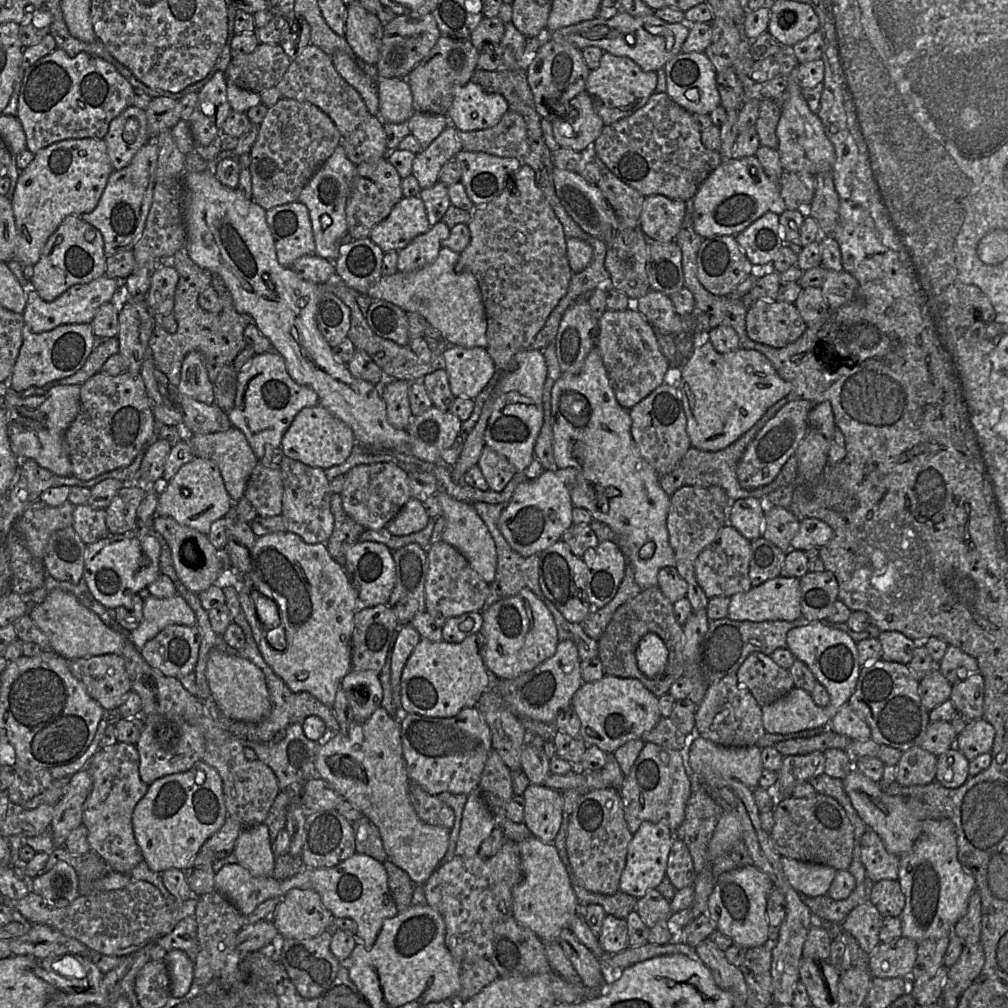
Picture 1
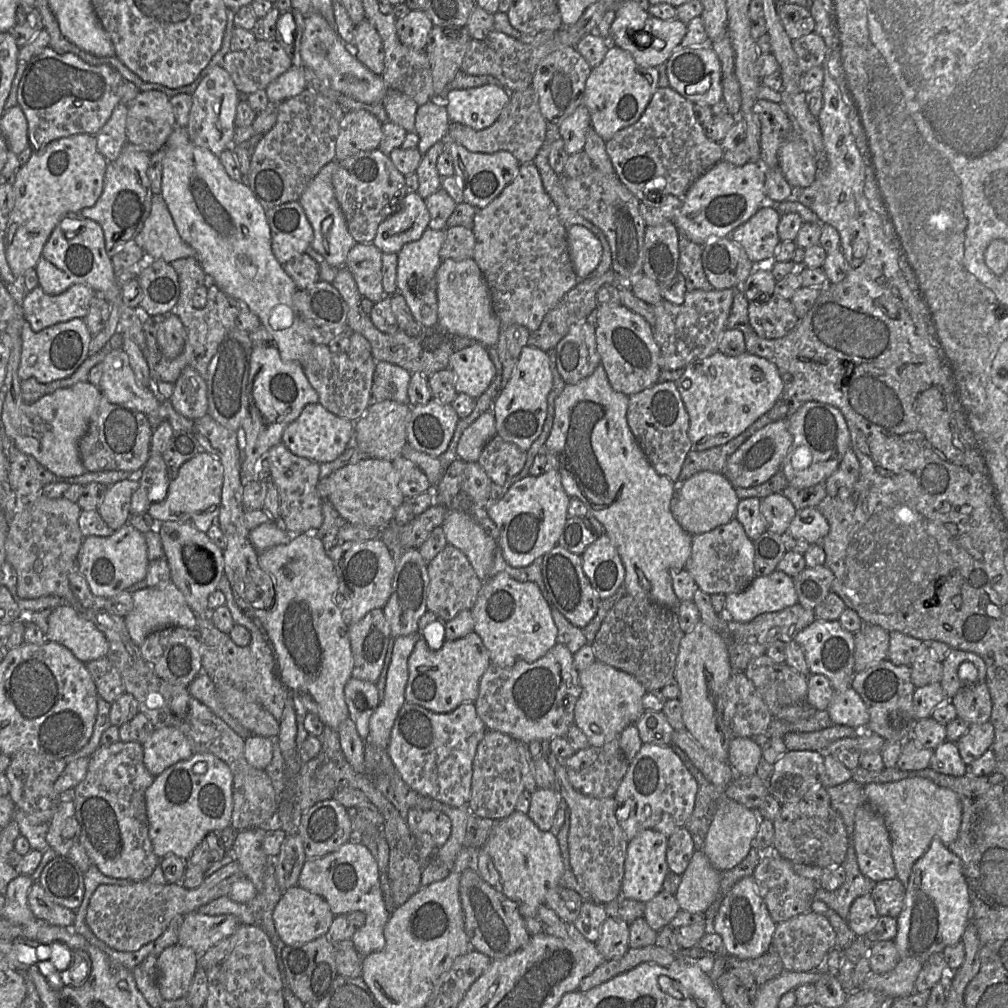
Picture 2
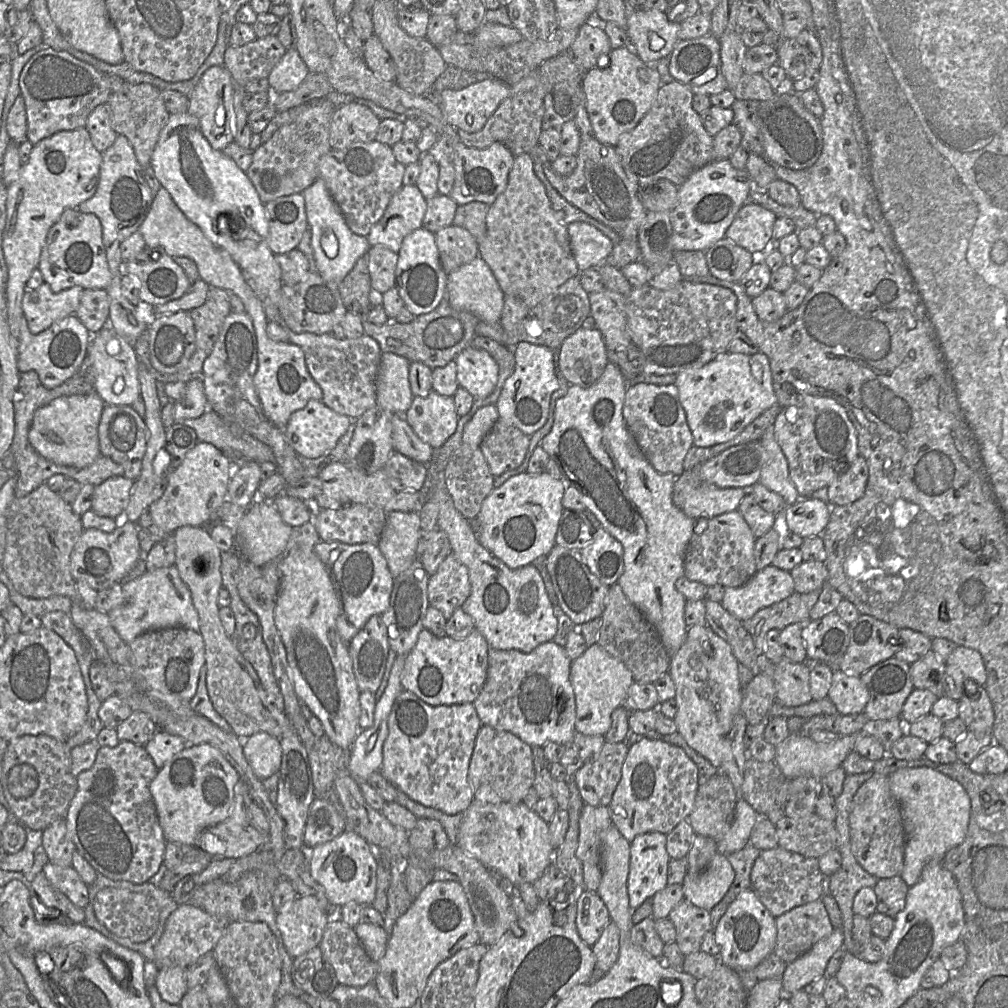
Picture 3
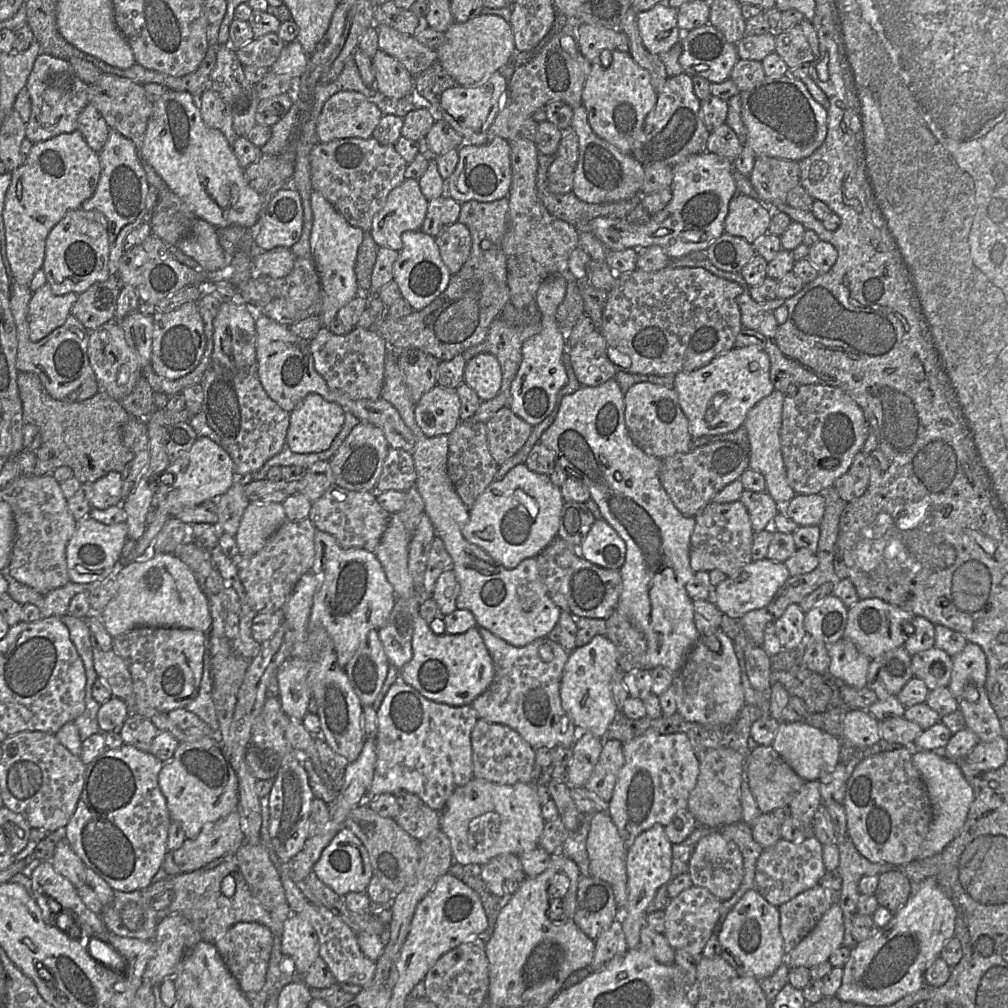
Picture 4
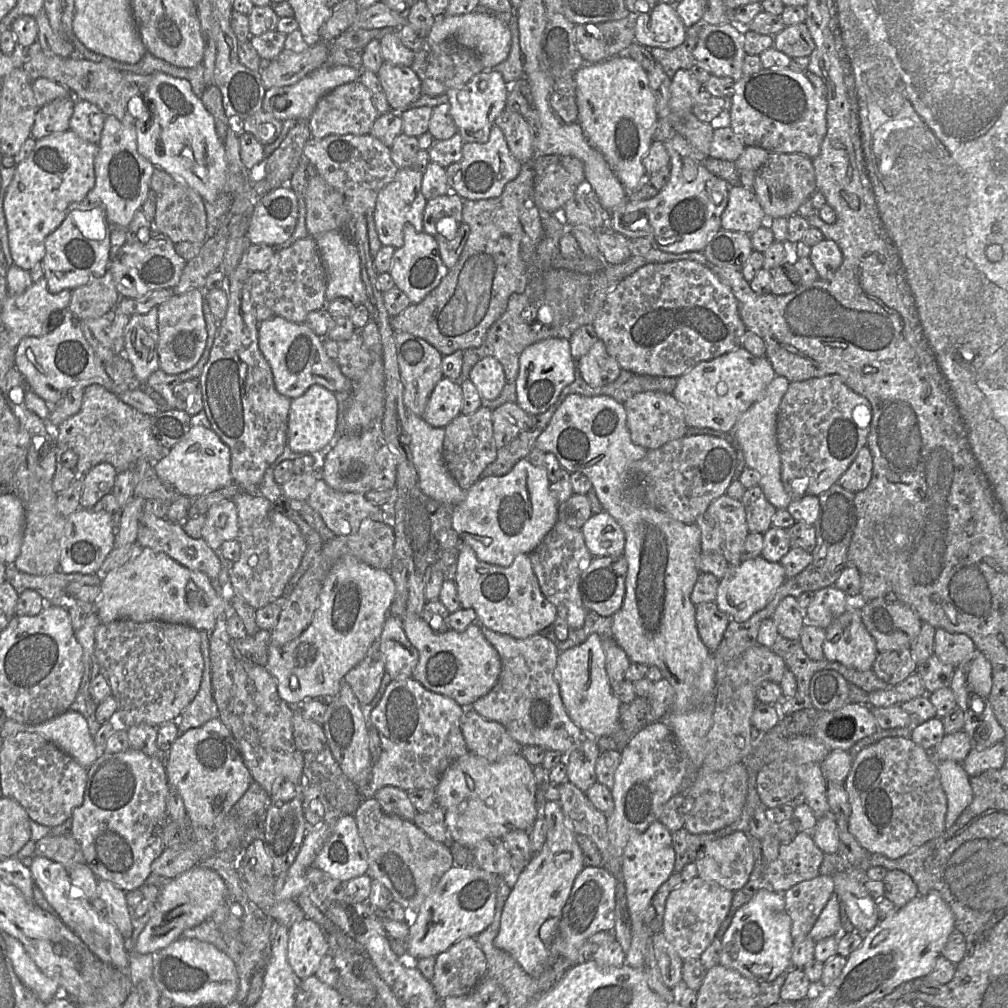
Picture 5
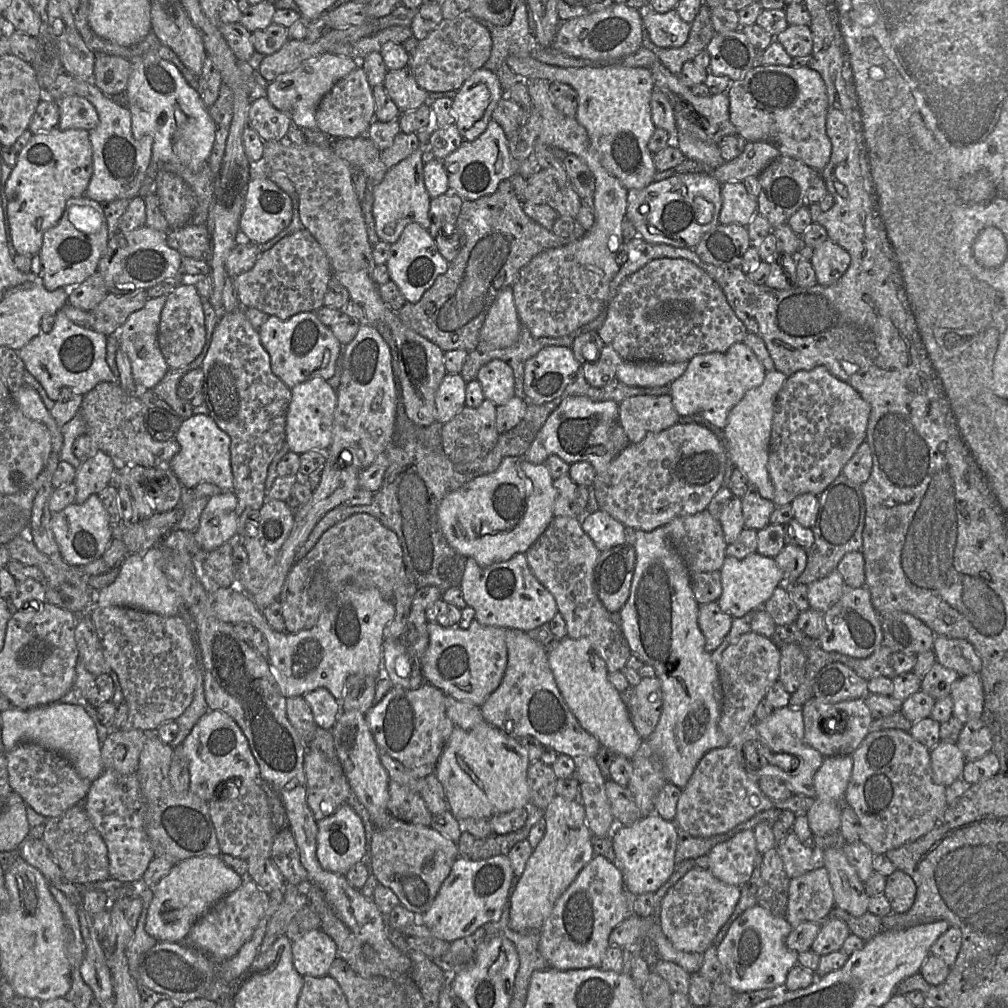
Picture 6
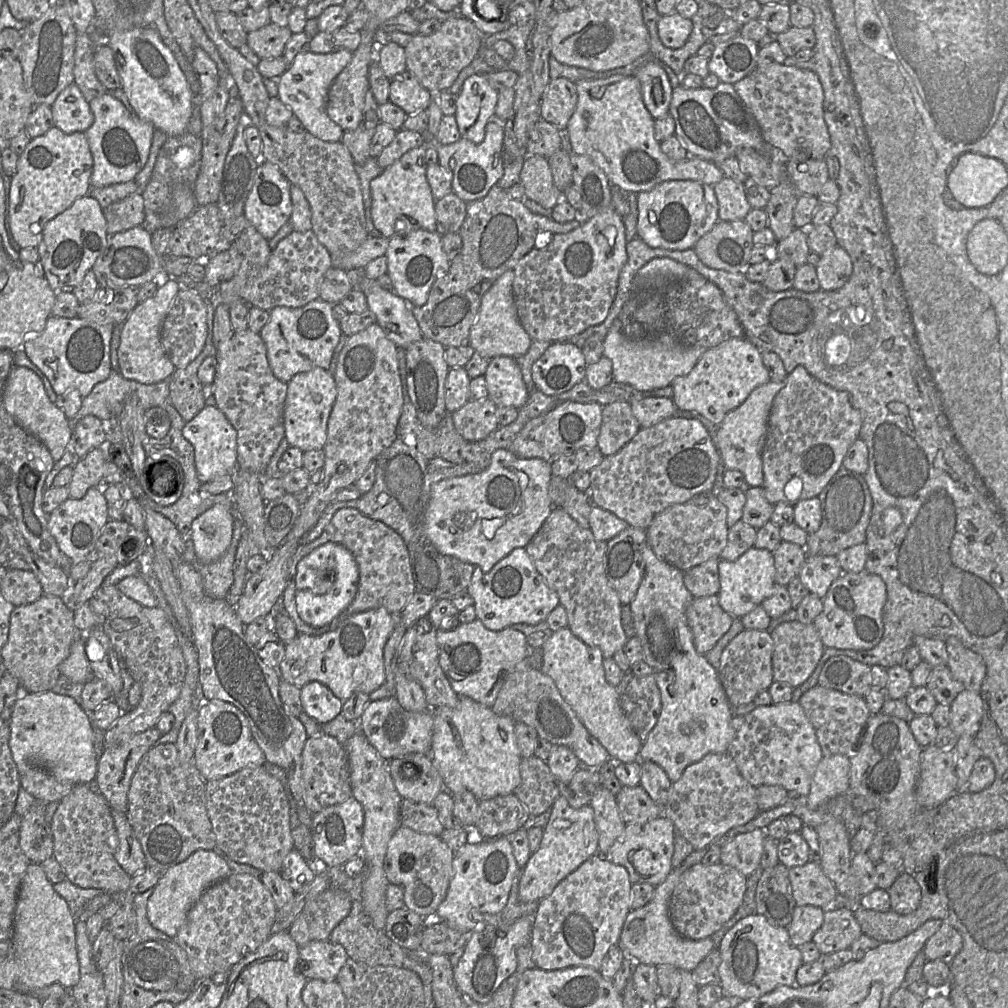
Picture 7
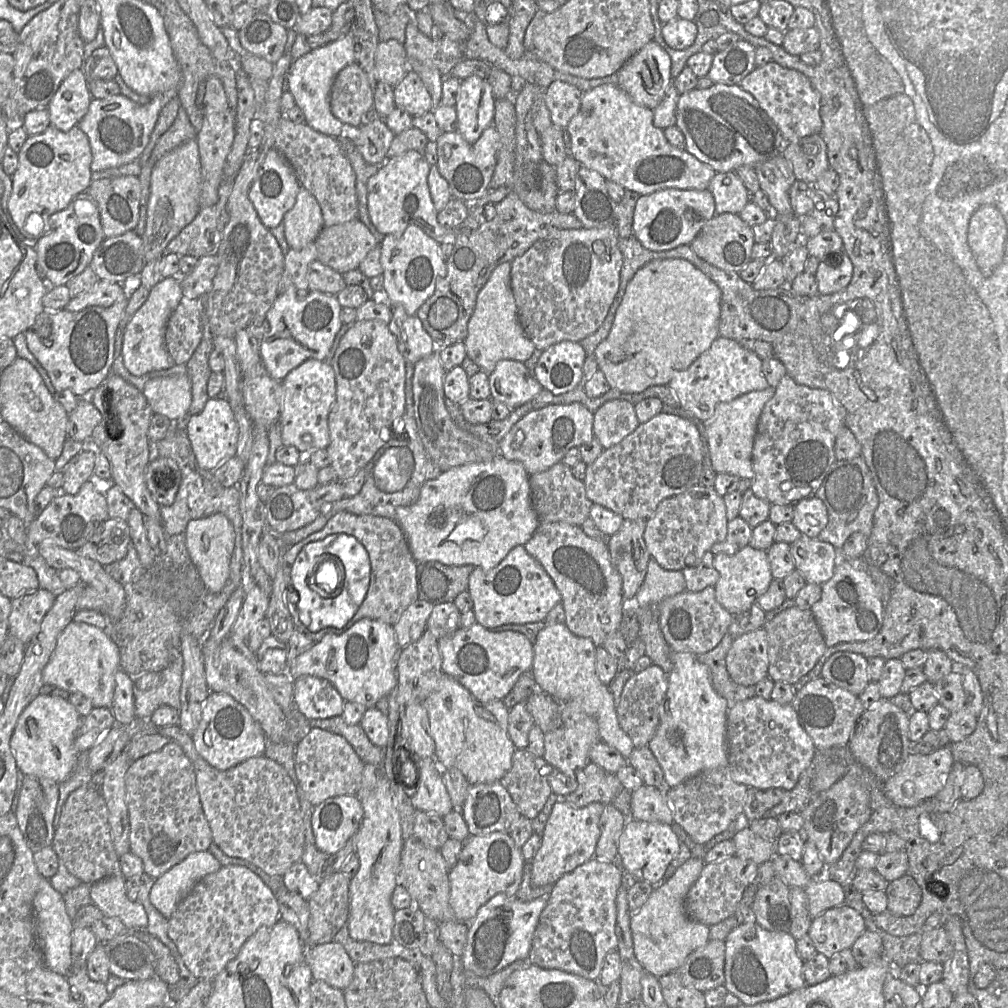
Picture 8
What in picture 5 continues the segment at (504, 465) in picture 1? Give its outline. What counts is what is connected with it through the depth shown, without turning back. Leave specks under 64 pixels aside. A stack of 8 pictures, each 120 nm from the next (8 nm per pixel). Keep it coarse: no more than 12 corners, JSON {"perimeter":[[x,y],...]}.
{"perimeter":[[516,402],[492,410],[497,448],[529,426],[529,415]]}

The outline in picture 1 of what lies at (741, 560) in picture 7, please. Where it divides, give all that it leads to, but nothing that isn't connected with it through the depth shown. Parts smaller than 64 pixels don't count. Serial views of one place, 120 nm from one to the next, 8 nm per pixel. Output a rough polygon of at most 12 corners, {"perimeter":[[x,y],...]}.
{"perimeter":[[777,576],[730,597],[735,621],[802,619],[800,579]]}

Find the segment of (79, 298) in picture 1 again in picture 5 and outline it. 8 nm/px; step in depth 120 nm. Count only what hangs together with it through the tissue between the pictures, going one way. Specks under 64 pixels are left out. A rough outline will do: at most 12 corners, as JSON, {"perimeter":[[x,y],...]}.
{"perimeter":[[42,277],[20,295],[7,295],[2,321],[11,346],[57,325],[72,291],[52,294]]}

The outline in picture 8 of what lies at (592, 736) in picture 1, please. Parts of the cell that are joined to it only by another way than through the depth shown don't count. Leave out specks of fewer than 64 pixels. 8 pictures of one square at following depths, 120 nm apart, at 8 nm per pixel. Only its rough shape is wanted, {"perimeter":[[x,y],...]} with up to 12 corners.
{"perimeter":[[547,625],[534,678],[559,704],[578,705],[600,741],[628,759],[610,687],[591,639]]}

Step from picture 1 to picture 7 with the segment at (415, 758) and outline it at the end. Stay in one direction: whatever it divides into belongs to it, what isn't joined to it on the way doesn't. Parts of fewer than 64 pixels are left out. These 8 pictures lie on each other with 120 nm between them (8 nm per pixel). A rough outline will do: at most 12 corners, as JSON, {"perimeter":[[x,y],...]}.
{"perimeter":[[370,700],[360,731],[384,760],[430,755],[432,709]]}

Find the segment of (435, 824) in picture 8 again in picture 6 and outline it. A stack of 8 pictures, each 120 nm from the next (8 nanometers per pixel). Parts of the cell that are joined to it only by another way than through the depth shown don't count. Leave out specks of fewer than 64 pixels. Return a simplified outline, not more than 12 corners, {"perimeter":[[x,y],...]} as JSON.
{"perimeter":[[390,780],[388,813],[429,826],[432,814],[418,792]]}

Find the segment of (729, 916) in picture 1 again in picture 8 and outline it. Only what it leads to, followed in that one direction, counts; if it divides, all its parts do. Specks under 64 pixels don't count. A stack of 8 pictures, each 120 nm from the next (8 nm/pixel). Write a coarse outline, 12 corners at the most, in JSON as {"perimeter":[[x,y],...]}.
{"perimeter":[[788,932],[728,934],[724,986],[741,1004],[807,986]]}

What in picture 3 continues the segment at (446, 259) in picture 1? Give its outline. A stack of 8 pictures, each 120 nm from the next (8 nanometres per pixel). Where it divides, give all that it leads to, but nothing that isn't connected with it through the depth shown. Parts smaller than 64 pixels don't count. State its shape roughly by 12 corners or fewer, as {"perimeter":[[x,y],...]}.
{"perimeter":[[479,255],[447,274],[451,307],[500,322],[504,296]]}

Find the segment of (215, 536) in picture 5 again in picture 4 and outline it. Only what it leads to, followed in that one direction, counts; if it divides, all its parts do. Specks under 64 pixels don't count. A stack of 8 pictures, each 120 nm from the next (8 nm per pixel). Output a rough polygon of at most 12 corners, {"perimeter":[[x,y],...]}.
{"perimeter":[[236,478],[215,502],[220,535],[235,537],[250,503],[245,479]]}

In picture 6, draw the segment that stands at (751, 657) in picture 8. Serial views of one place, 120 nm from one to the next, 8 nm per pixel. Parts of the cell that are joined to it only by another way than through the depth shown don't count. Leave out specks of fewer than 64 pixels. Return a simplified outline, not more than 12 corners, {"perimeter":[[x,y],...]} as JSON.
{"perimeter":[[750,631],[722,653],[718,727],[753,721],[779,677],[780,648]]}

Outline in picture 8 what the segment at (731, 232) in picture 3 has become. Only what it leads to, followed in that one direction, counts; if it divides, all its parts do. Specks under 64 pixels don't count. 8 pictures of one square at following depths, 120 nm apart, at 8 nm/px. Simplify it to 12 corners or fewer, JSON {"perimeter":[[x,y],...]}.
{"perimeter":[[734,171],[716,172],[707,189],[716,214],[739,214],[750,193]]}

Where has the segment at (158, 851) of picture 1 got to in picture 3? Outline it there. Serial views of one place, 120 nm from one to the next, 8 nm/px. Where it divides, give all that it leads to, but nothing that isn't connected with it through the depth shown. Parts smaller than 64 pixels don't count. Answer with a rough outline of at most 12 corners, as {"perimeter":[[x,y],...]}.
{"perimeter":[[209,744],[149,787],[166,842],[193,847],[230,814],[238,773]]}

